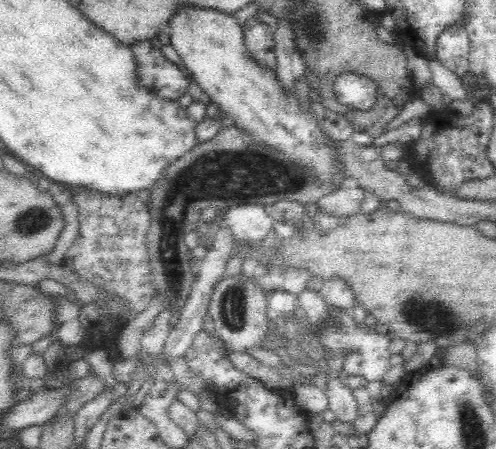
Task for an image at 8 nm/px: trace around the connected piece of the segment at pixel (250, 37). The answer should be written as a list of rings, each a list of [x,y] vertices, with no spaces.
[[[252,17],[241,24],[245,47],[260,65],[276,68],[275,36],[270,25]]]

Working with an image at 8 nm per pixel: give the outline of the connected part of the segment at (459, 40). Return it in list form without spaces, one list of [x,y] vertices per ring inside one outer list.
[[[464,21],[444,28],[436,38],[436,59],[456,75],[469,70],[470,39],[463,24]]]

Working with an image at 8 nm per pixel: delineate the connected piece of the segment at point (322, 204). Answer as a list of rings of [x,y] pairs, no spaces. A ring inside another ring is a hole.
[[[340,187],[334,192],[320,197],[315,203],[317,210],[330,216],[349,217],[360,212],[362,203],[376,202],[370,199],[360,187]]]

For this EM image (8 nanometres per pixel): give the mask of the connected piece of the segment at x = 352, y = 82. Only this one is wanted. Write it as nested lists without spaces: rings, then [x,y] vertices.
[[[341,72],[332,83],[337,104],[360,111],[371,110],[378,101],[376,80],[360,73]]]

